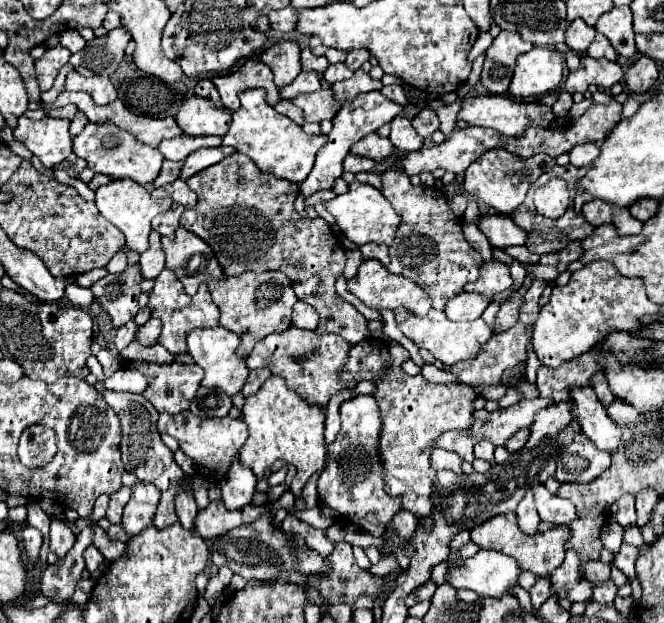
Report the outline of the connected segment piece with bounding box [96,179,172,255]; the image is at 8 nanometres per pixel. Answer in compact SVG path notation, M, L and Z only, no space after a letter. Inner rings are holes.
M118 179L112 181L110 185L104 185L96 191L96 207L104 219L108 219L112 225L116 225L124 237L126 237L126 247L130 247L134 253L144 253L148 249L148 235L150 235L150 221L166 213L171 208L172 199L152 199L152 195L146 191L146 187L138 185L136 181L130 179Z

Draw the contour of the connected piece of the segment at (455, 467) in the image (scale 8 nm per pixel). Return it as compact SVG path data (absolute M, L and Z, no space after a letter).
M434 449L432 465L434 465L434 469L450 469L458 475L464 475L462 457L458 453L452 453L452 451L446 451L446 449Z

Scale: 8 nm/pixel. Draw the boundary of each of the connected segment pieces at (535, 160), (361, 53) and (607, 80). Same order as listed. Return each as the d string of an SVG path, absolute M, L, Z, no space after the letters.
M492 149L488 153L484 153L482 157L478 157L466 171L464 171L464 189L472 195L482 199L486 205L494 207L496 213L510 217L518 205L524 203L526 191L530 187L532 181L536 181L546 167L542 165L556 165L556 161L552 157L548 157L546 153L536 153L528 159L522 159L518 155L508 153L506 149Z
M354 49L354 51L348 51L346 65L348 65L352 71L356 71L356 69L360 69L362 63L368 61L368 59L370 59L370 53L368 53L366 49Z
M582 59L580 69L568 73L568 79L564 83L564 91L568 93L586 93L590 85L610 89L612 85L620 83L624 79L624 69L618 63L606 61L606 59Z

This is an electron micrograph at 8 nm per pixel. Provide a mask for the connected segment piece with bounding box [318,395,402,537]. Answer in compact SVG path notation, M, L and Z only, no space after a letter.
M356 395L340 405L340 433L328 445L328 463L318 477L320 503L360 525L374 537L382 537L386 523L402 509L402 497L390 497L384 489L384 463L380 457L382 413L372 395Z

